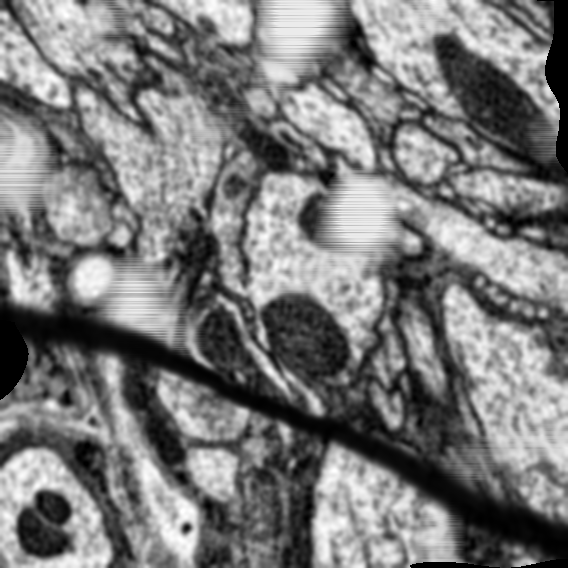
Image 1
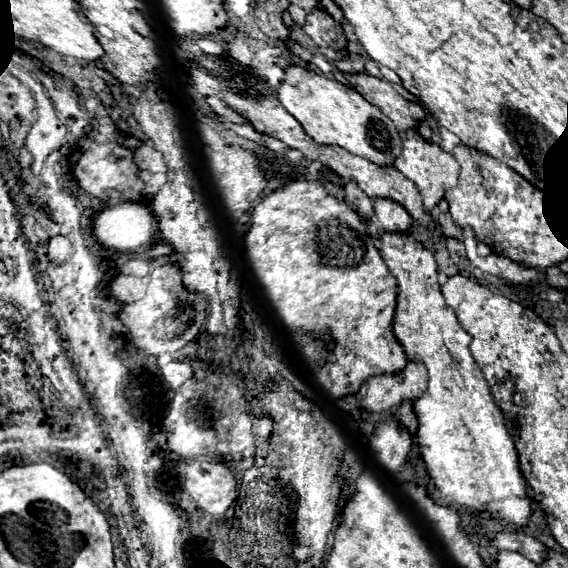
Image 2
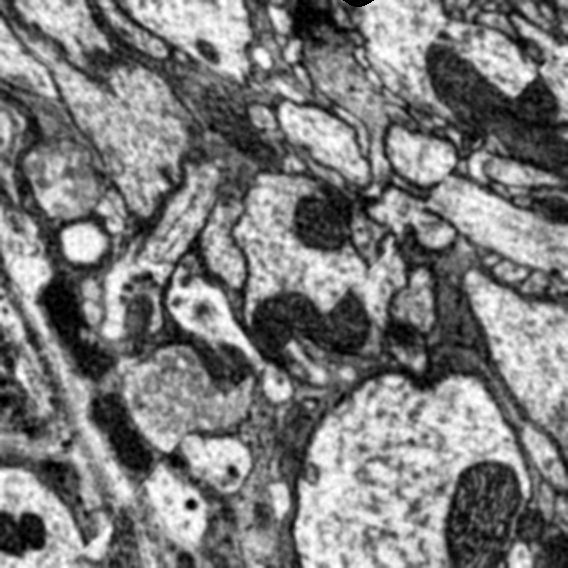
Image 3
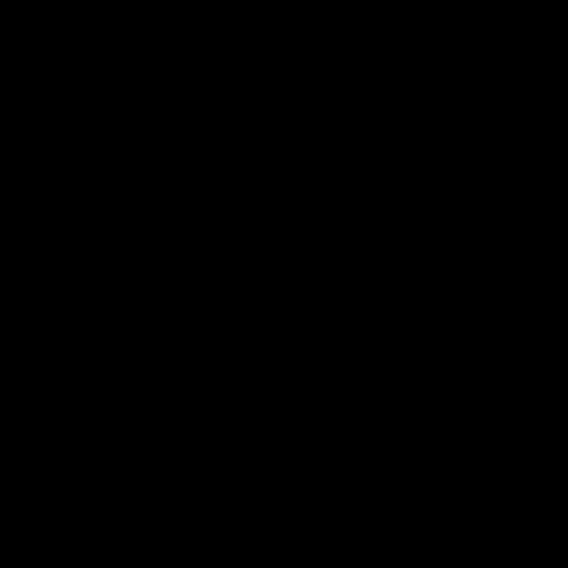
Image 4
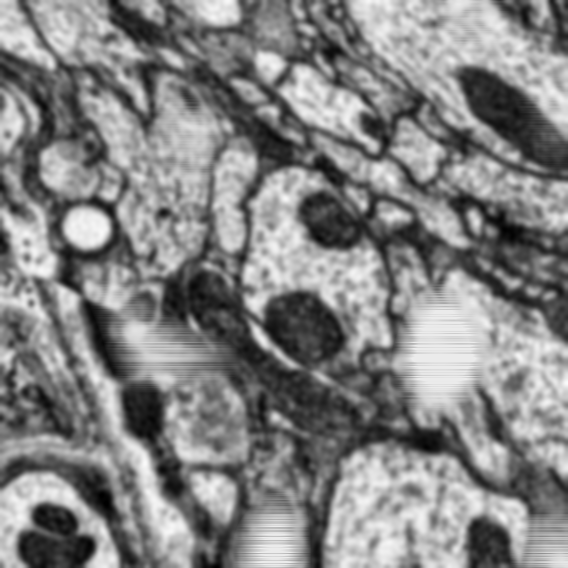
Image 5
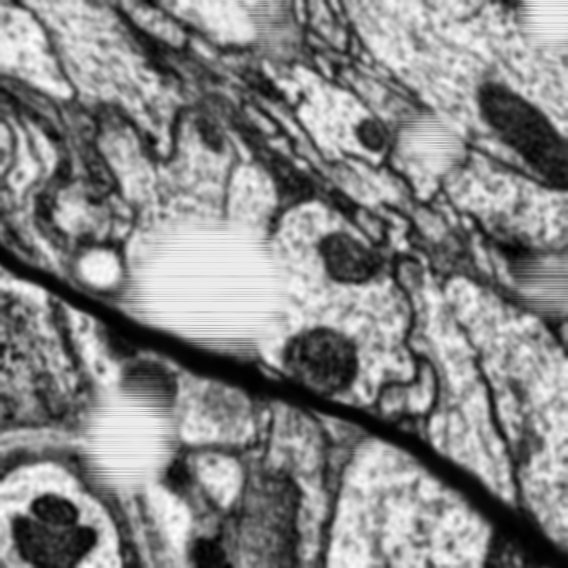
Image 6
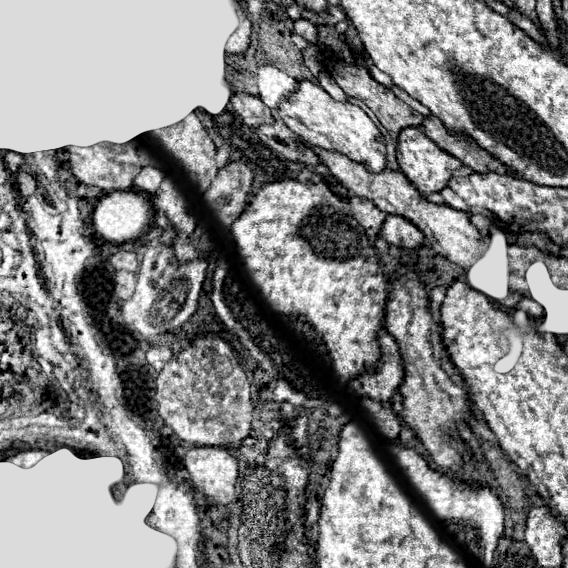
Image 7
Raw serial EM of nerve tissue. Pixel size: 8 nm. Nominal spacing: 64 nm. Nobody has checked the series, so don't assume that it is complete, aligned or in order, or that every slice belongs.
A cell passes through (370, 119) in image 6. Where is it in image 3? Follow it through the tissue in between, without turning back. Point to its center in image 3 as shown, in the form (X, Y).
(331, 143)

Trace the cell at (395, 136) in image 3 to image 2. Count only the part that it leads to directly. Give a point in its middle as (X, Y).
(434, 173)

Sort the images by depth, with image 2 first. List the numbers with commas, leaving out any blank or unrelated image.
2, 6, 5, 7, 1, 3

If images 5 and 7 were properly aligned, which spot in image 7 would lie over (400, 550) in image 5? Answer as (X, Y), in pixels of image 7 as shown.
(403, 528)

